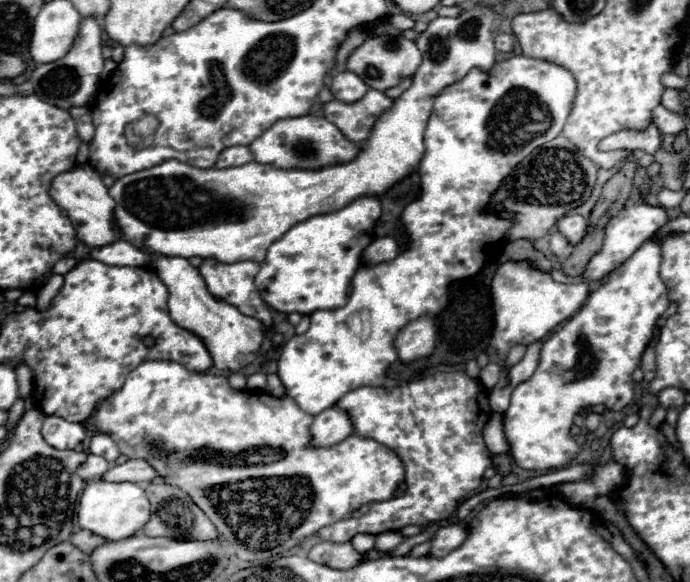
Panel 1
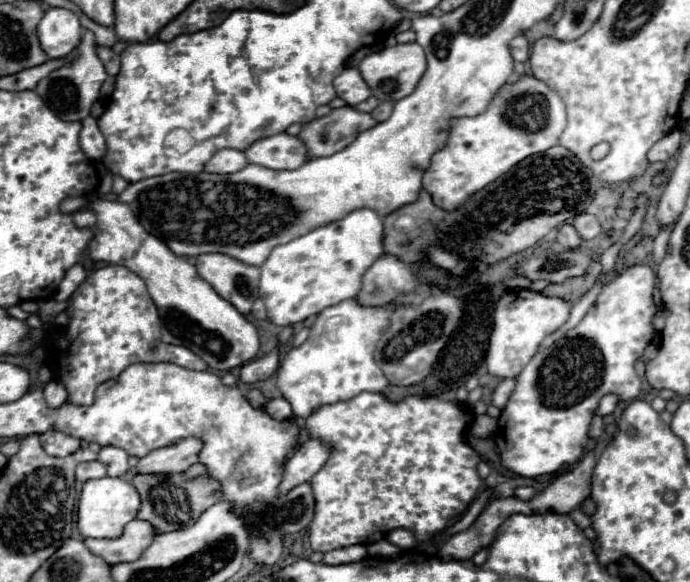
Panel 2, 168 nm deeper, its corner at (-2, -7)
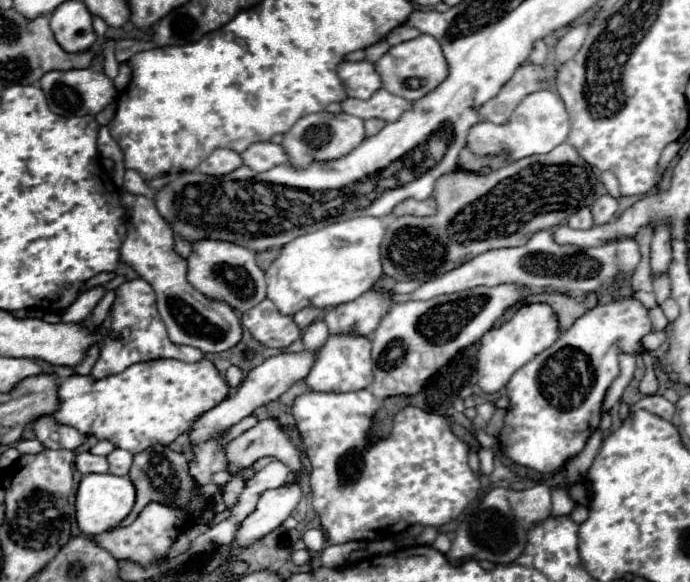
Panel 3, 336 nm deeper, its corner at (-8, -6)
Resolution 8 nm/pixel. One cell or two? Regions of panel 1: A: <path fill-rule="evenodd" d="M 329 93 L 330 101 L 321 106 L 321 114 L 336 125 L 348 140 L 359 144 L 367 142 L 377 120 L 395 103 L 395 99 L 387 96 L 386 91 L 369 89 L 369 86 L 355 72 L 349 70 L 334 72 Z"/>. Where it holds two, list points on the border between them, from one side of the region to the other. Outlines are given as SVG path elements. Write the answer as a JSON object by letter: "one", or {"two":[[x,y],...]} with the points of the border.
{"A":{"two":[[369,89],[362,97],[349,103],[331,98]]}}

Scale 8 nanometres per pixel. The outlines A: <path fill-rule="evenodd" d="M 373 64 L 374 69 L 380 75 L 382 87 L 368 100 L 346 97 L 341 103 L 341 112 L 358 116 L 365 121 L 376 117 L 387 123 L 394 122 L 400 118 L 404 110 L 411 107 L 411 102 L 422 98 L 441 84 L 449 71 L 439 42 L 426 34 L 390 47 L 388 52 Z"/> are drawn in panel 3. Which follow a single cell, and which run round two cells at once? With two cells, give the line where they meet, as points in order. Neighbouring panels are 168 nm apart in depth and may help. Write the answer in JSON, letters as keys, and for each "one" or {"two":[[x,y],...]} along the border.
{"A":{"two":[[380,87],[396,96],[403,97],[410,103]]}}

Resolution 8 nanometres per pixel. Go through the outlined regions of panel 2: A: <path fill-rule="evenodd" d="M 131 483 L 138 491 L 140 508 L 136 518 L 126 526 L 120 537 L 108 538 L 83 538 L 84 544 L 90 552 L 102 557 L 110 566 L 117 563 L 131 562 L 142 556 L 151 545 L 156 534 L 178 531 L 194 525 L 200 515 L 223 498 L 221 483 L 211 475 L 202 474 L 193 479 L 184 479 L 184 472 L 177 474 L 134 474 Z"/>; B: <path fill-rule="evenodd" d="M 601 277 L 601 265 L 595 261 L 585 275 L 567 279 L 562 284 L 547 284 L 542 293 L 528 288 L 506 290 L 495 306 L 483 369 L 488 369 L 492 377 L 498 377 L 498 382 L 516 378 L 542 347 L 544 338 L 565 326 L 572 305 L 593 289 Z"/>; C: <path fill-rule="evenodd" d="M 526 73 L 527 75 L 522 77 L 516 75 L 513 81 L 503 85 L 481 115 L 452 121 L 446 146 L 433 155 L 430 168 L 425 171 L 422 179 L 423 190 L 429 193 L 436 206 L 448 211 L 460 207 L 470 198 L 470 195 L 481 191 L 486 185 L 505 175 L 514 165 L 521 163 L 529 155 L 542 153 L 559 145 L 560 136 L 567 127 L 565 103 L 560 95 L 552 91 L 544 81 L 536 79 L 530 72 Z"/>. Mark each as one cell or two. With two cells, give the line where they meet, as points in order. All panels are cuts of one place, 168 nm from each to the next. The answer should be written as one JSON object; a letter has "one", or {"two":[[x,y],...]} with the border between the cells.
{"A":{"two":[[136,518],[145,519],[156,533]]},"B":{"two":[[541,294],[556,296],[573,303]]},"C":"one"}

